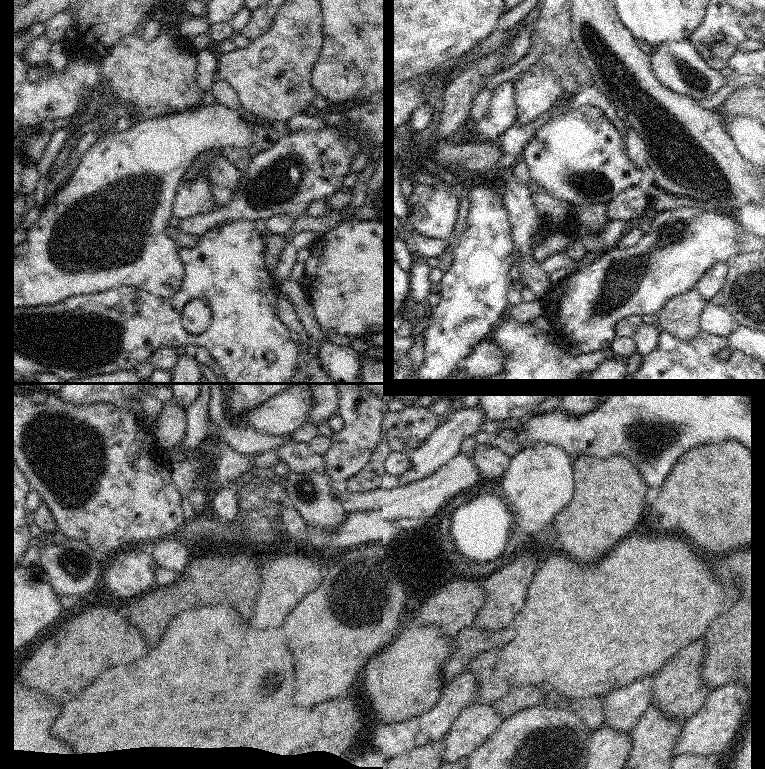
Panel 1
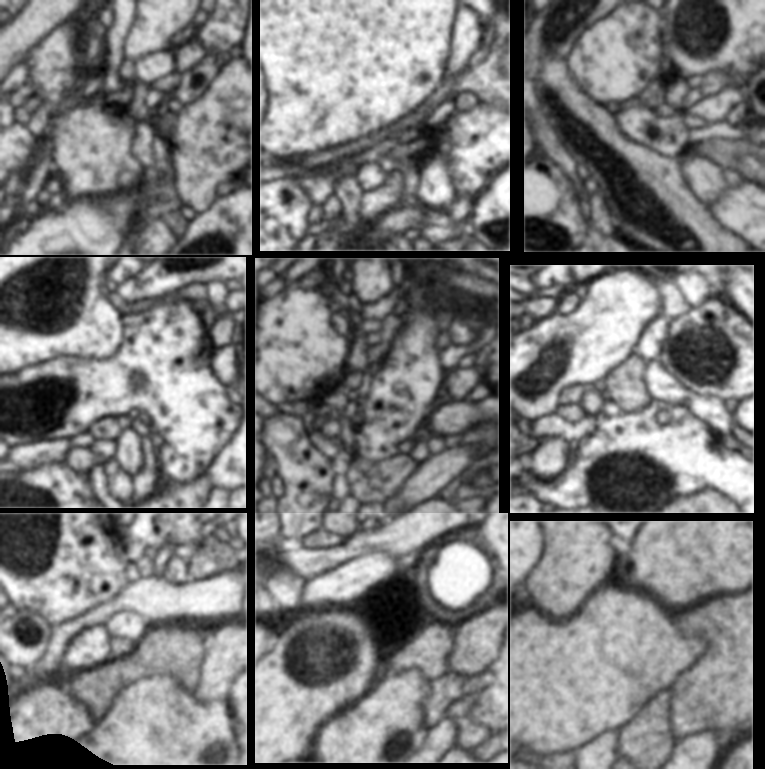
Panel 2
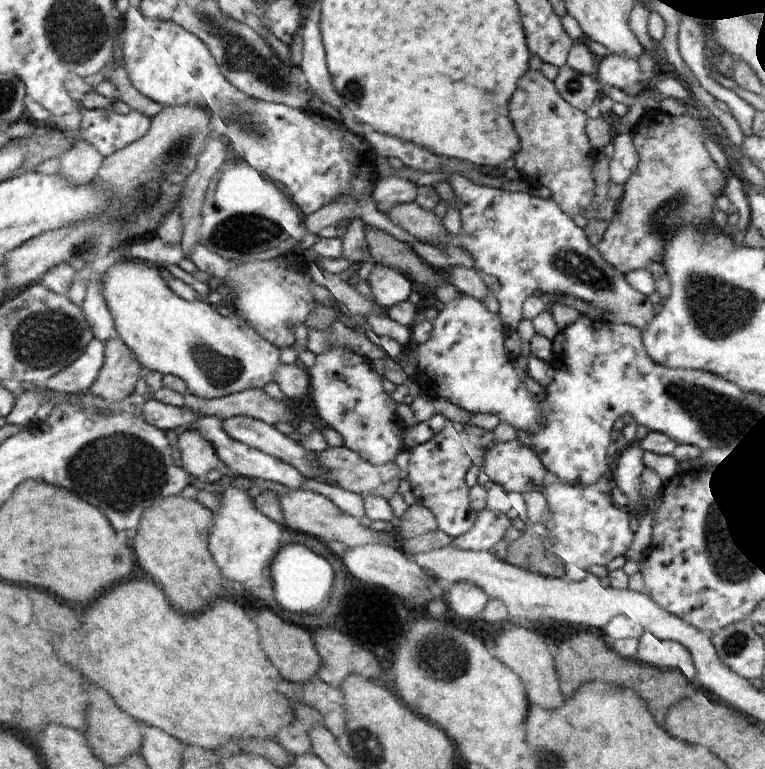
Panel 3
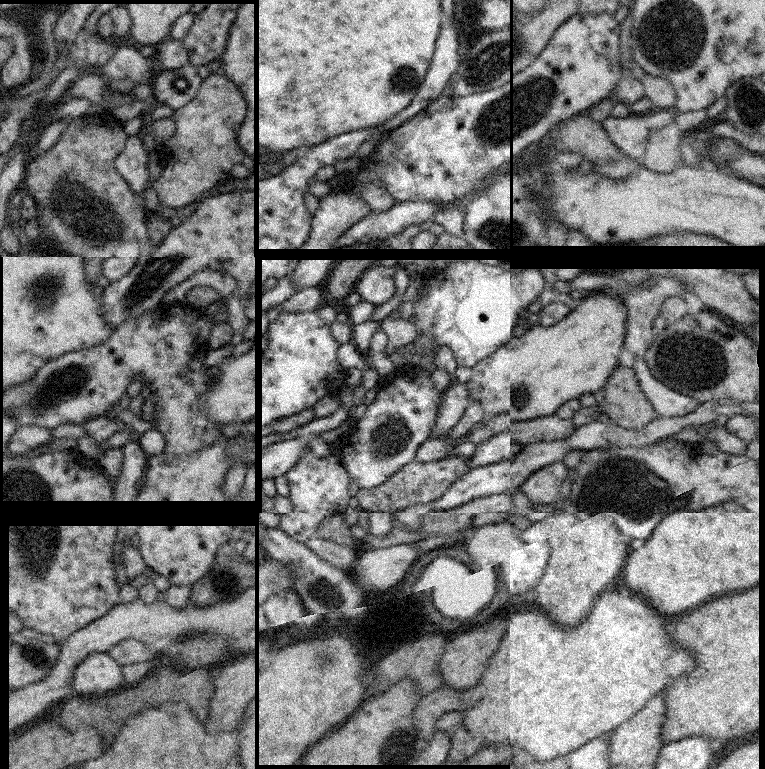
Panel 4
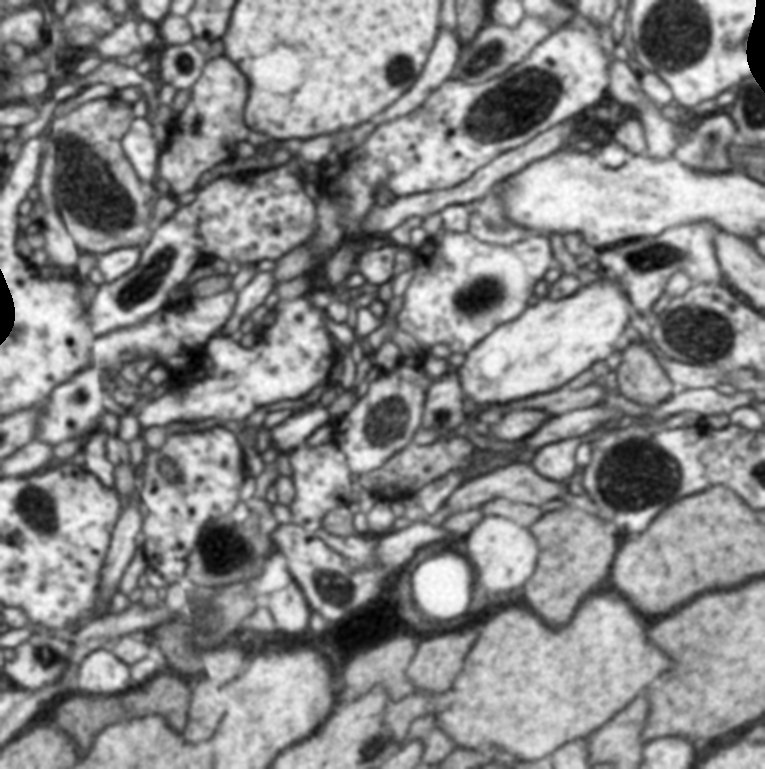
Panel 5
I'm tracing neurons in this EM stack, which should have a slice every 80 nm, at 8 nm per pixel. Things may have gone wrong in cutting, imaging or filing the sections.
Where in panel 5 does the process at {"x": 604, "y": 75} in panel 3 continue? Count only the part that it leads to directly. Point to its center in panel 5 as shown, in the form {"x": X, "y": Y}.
{"x": 124, "y": 41}

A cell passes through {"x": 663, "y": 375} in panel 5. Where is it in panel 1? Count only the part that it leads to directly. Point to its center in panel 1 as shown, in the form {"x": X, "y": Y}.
{"x": 681, "y": 318}

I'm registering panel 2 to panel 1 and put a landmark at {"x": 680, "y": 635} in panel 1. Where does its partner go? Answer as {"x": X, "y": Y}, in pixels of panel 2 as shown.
{"x": 659, "y": 679}

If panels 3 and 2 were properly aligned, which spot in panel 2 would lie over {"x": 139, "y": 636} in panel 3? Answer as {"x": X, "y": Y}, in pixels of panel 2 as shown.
{"x": 607, "y": 651}

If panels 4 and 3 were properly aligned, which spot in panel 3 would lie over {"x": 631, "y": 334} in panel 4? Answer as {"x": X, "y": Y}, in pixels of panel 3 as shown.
{"x": 111, "y": 311}

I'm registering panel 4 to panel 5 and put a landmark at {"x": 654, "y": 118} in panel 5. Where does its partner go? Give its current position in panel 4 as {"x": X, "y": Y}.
{"x": 650, "y": 123}

